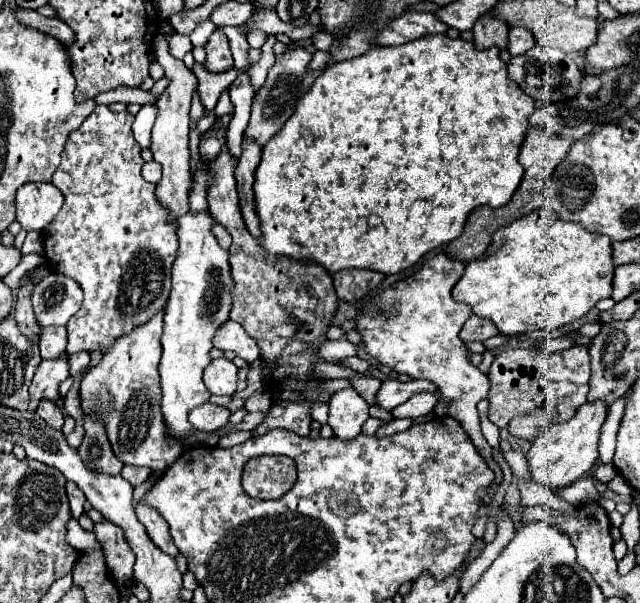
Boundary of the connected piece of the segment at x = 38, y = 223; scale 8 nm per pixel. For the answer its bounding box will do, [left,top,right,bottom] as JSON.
[16,183,62,231]

